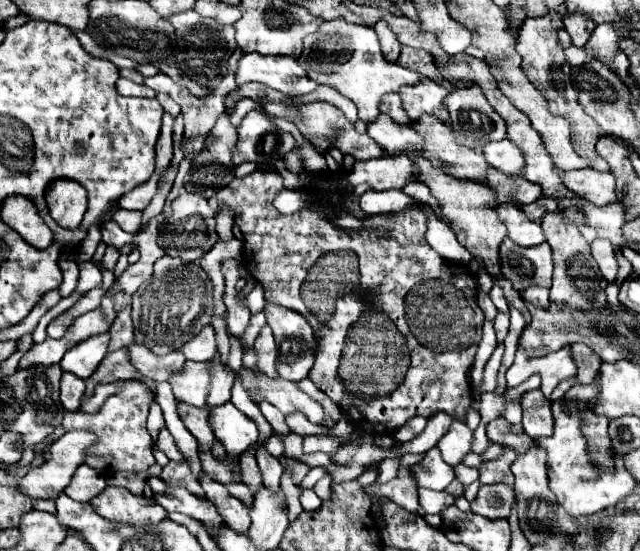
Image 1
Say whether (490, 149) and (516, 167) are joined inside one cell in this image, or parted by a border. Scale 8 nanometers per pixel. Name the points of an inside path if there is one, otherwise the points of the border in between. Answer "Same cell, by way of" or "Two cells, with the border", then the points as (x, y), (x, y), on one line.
Same cell, by way of (500, 161)

